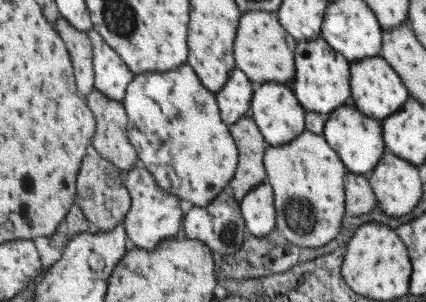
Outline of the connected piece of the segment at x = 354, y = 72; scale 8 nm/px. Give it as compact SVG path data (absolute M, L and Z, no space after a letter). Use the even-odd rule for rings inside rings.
M380 55L350 62L350 95L359 111L379 120L399 110L410 97L397 71Z

